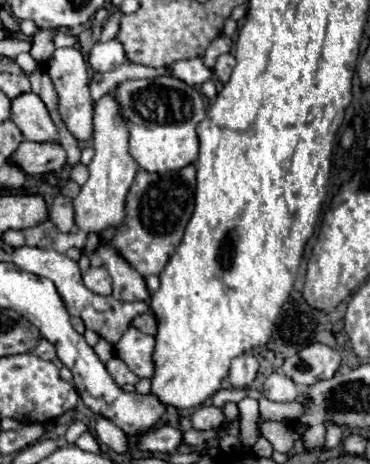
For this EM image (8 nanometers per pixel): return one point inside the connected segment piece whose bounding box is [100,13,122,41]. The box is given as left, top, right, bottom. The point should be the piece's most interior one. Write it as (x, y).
(111, 26)

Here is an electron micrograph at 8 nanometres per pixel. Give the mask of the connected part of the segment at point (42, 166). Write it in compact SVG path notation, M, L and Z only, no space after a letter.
M22 141L12 153L12 163L20 167L26 175L40 175L50 171L60 171L66 163L66 153L56 143L32 143Z

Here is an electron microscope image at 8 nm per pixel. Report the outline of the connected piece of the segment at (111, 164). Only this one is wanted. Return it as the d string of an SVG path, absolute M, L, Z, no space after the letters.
M108 93L104 95L96 105L94 105L94 137L92 137L92 145L94 145L94 159L88 165L90 177L88 181L82 185L78 197L74 199L74 217L76 217L76 225L78 225L78 233L70 235L70 233L60 233L54 225L46 223L42 225L40 233L40 225L38 227L30 227L30 229L20 229L20 231L6 231L2 235L2 241L10 247L20 247L20 245L32 245L32 247L42 247L46 245L48 249L56 249L56 251L66 251L70 247L78 247L84 249L86 239L90 233L96 233L100 237L100 231L106 231L108 227L120 227L120 223L124 223L124 215L126 215L126 195L128 195L128 187L134 181L134 175L138 171L138 163L132 159L132 155L128 153L128 129L126 123L118 111L118 101Z

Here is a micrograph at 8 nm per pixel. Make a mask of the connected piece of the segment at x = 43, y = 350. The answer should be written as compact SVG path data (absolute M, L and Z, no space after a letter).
M40 339L40 343L32 349L32 353L38 355L40 359L46 359L46 361L56 359L56 349L54 349L54 345L52 345L50 341L46 341L46 339Z

